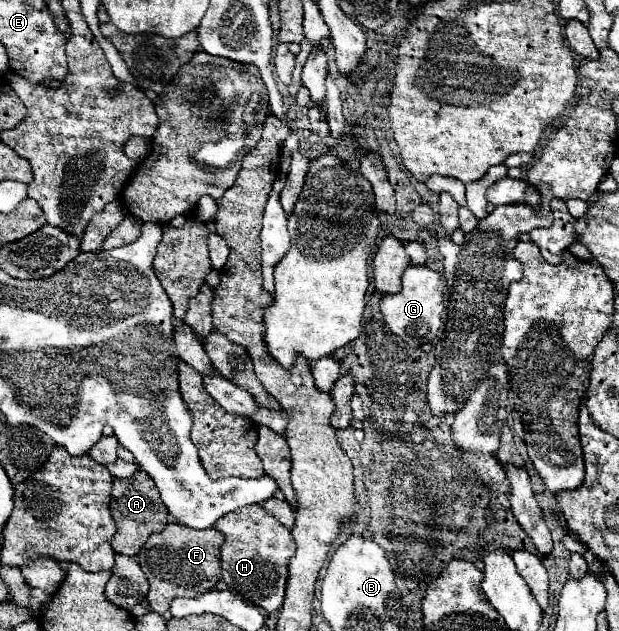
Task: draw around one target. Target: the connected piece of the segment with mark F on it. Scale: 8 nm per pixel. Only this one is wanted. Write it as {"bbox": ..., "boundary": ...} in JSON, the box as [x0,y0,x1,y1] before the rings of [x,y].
{"bbox":[135,524,225,614],"boundary":[[[167,524],[163,532],[151,534],[135,560],[141,564],[151,588],[147,594],[149,608],[157,614],[169,610],[173,598],[197,598],[215,588],[221,580],[219,552],[225,538],[217,528],[193,530],[183,524]]]}

